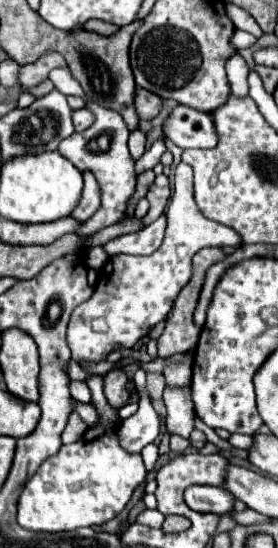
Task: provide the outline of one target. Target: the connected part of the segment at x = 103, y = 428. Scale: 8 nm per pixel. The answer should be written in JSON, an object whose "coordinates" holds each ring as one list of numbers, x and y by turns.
{"coordinates":[[90,376,86,384,100,420,90,426,78,442,62,446,58,454,44,460,38,472,28,480,18,500,18,524,26,530,66,532,80,526,100,526,118,516,128,504,134,488,146,480,142,454,130,454,120,444,118,428,122,418,104,398,102,376]]}

